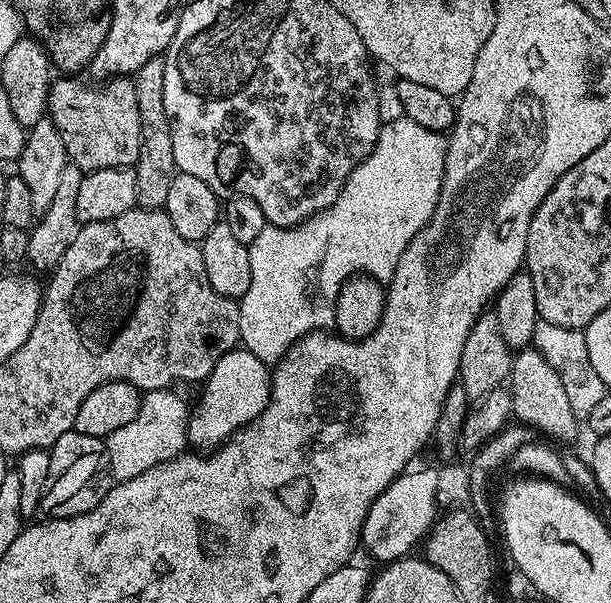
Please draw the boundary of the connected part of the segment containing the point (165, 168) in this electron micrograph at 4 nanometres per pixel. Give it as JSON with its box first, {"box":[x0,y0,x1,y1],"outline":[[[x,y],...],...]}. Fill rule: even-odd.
{"box":[132,58,179,210],"outline":[[[150,58],[132,78],[136,88],[136,105],[140,108],[140,156],[132,169],[136,176],[136,203],[143,210],[165,207],[172,180],[179,173],[176,156],[172,156],[172,132],[164,108],[164,61]]]}

